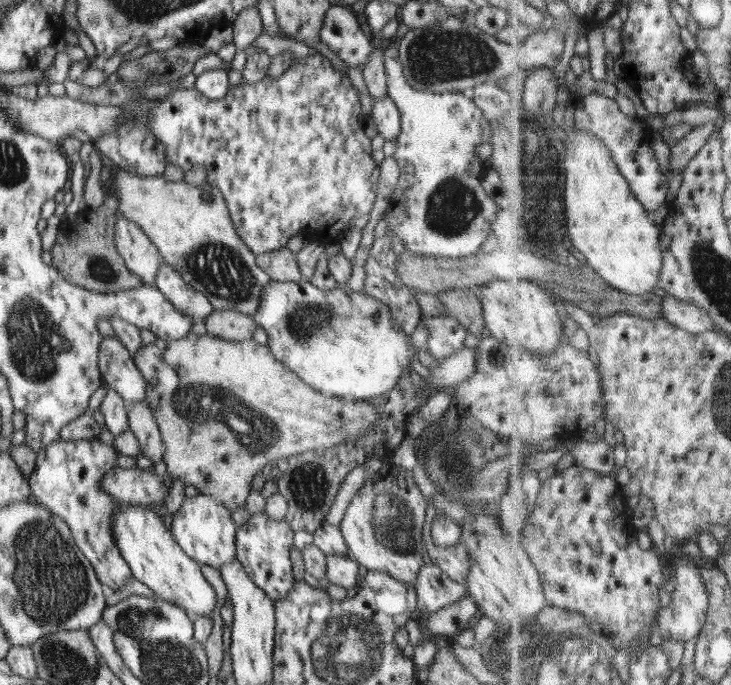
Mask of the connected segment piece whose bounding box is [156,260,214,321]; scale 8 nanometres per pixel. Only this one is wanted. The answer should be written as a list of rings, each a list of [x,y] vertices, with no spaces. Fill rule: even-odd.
[[[164,260],[157,272],[156,285],[159,292],[178,312],[190,316],[194,321],[198,318],[206,320],[214,311],[206,296],[184,284],[182,275]]]

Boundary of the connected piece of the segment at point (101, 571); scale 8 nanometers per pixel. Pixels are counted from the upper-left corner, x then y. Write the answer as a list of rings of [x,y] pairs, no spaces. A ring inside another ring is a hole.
[[[58,439],[36,453],[35,467],[28,476],[32,498],[52,514],[59,516],[69,526],[76,546],[89,560],[101,584],[111,592],[120,590],[124,582],[130,578],[131,572],[113,537],[113,516],[117,512],[118,503],[101,485],[102,479],[118,465],[119,453],[113,445],[106,445],[99,439],[78,439],[77,441]]]

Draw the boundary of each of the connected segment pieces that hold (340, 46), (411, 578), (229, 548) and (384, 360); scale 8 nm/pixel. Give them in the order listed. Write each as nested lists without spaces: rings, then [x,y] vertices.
[[[334,3],[326,11],[319,38],[351,67],[363,69],[373,49],[370,36],[364,34],[355,13],[345,4]]]
[[[368,488],[358,490],[344,512],[344,517],[340,522],[339,529],[344,537],[346,546],[348,547],[350,556],[362,564],[368,572],[384,572],[394,580],[404,581],[415,588],[415,582],[418,578],[418,572],[424,564],[422,556],[408,556],[402,552],[394,552],[384,548],[376,536],[374,536],[374,528],[372,528],[372,504],[374,504],[374,494]]]
[[[200,493],[186,497],[182,506],[173,515],[171,533],[180,548],[199,565],[219,568],[237,558],[235,545],[237,526],[232,521],[233,510],[226,508],[218,498]]]
[[[305,278],[298,283],[278,283],[271,281],[264,286],[261,295],[261,302],[258,306],[258,311],[253,315],[256,325],[264,330],[268,336],[268,348],[279,362],[282,362],[288,369],[296,373],[308,386],[312,387],[315,391],[320,391],[328,396],[334,396],[344,401],[364,401],[368,398],[375,398],[375,396],[382,396],[385,392],[392,390],[396,386],[396,382],[400,380],[400,376],[404,374],[404,370],[410,369],[410,361],[412,357],[417,354],[418,350],[412,346],[411,337],[404,332],[398,332],[392,324],[393,320],[388,312],[388,308],[384,304],[380,304],[378,300],[366,296],[364,292],[344,292],[340,286],[334,290],[320,290],[314,284],[307,281]]]

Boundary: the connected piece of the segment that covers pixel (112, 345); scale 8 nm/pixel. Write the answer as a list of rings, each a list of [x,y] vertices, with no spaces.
[[[117,337],[102,339],[98,369],[102,373],[103,383],[114,389],[127,405],[146,401],[144,378],[136,369],[130,352],[120,344]]]

